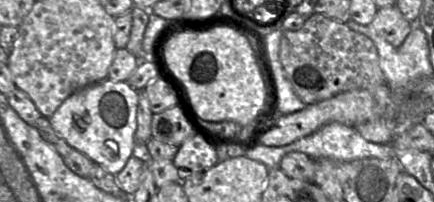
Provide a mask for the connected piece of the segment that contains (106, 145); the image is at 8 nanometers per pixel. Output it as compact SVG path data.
M106 79L66 98L49 122L71 148L116 176L135 152L138 101L139 92L126 81Z

